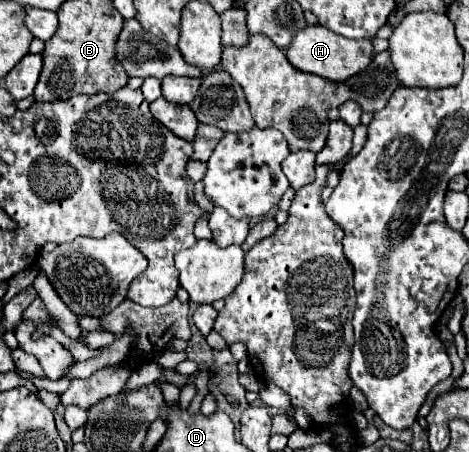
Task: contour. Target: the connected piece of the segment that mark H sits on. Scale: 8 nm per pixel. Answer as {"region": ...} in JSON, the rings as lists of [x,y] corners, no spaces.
{"region":[[[307,25],[303,31],[299,31],[299,35],[295,35],[295,39],[291,41],[291,47],[285,49],[285,55],[289,63],[299,71],[327,77],[329,81],[345,81],[351,75],[363,71],[371,63],[373,47],[371,47],[371,41],[367,39],[351,41],[351,39],[335,35],[323,25],[313,25],[313,27]]]}

